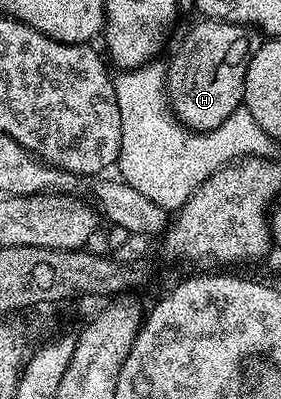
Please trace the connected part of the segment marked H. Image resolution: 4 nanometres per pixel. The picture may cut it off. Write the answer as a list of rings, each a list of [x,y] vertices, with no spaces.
[[[202,18],[185,35],[185,40],[177,47],[173,60],[168,60],[165,73],[165,90],[169,93],[169,105],[174,115],[185,127],[193,131],[219,129],[235,109],[242,106],[245,97],[245,78],[251,52],[259,50],[263,36],[255,27],[240,27],[234,23],[224,23]]]

